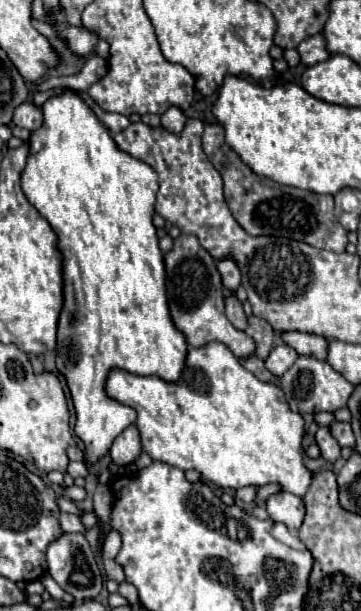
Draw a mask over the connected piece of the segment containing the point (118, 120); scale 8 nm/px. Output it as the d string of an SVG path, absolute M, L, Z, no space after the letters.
M80 92L80 95L112 134L121 132L130 125L130 120L127 116L105 112L86 92Z

